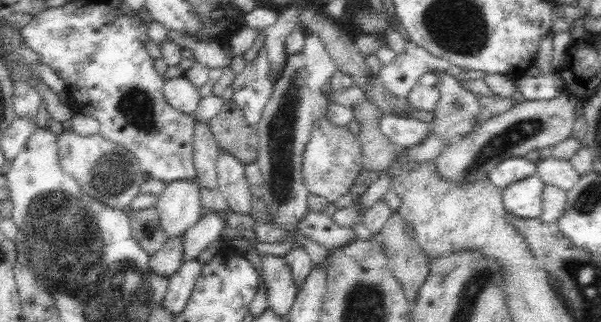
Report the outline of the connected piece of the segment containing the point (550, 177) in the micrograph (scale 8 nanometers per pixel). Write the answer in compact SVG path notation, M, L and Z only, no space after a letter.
M554 156L538 160L535 164L536 175L544 184L552 184L564 191L570 191L580 174L573 168L568 160L559 160Z

